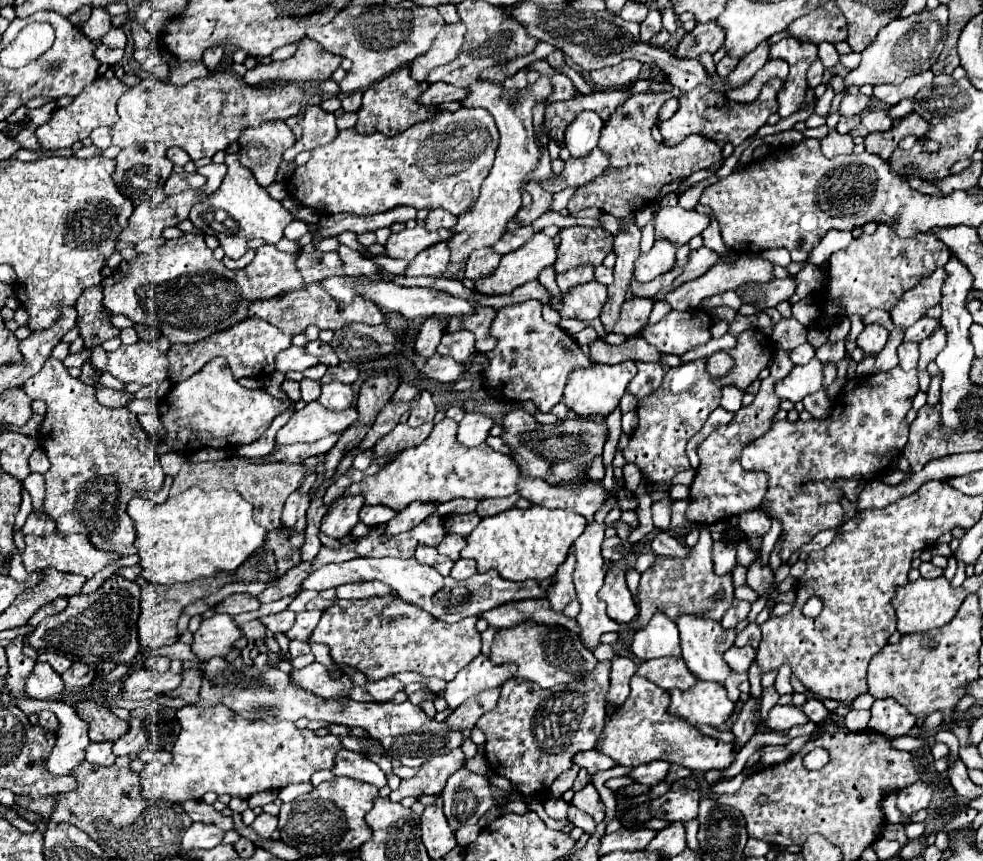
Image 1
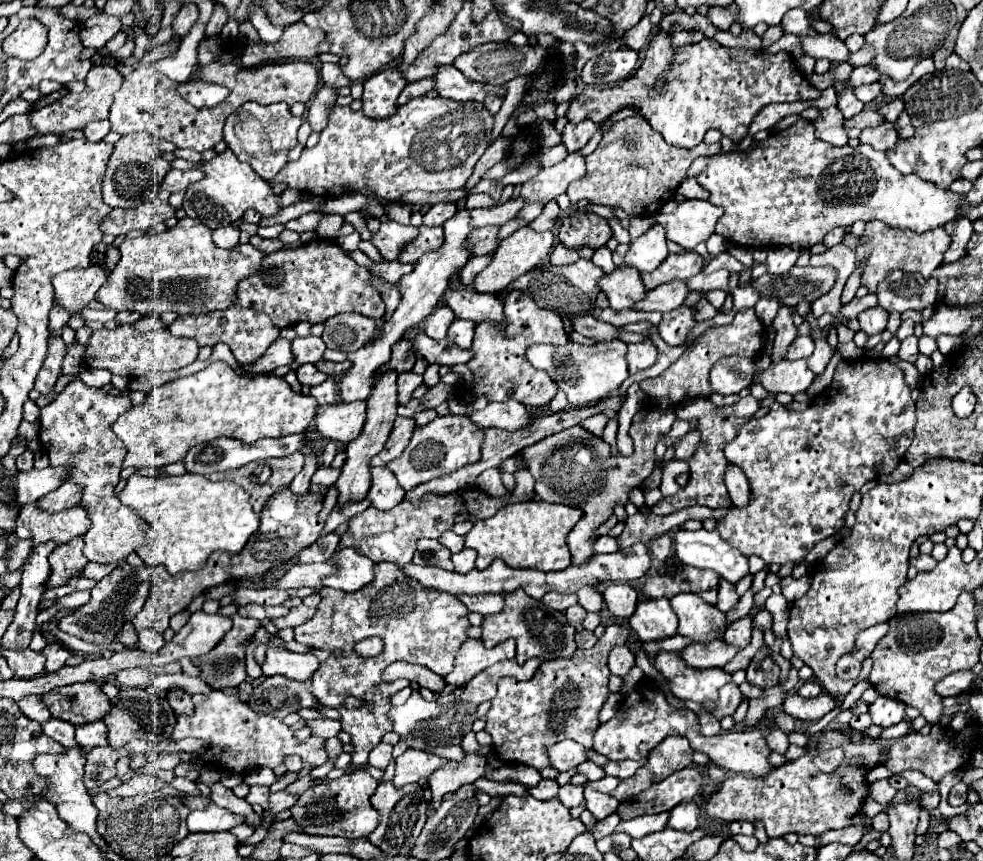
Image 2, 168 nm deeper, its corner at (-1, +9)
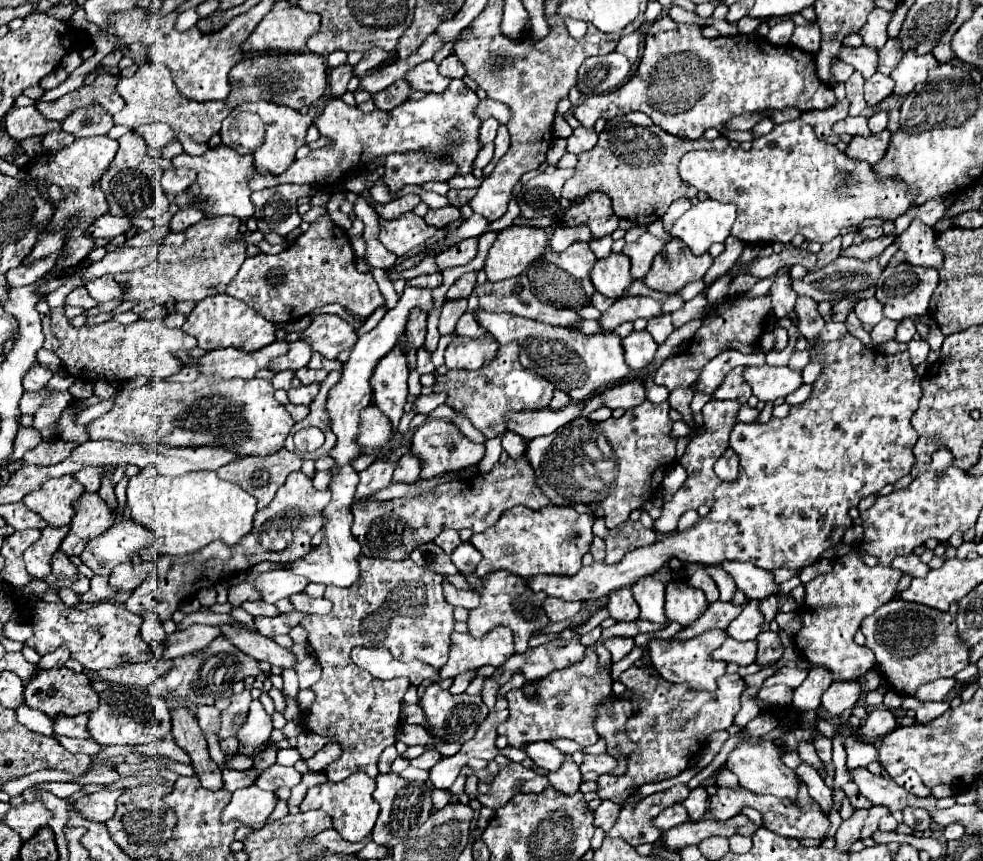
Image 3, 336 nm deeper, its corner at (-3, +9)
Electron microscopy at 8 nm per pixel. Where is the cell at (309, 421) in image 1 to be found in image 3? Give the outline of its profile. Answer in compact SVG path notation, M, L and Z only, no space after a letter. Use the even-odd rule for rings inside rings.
M376 405L364 407L360 411L360 433L356 437L356 443L366 449L378 449L390 439L390 419Z

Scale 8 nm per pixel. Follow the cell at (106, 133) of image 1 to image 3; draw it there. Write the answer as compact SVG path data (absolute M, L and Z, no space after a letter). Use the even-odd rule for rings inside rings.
M90 105L90 109L76 109L70 117L66 117L66 121L62 121L62 129L74 137L106 135L112 127L112 115L102 113L96 105Z

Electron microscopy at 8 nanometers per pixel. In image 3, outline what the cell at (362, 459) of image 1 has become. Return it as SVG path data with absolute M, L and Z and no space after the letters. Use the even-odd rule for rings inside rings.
M406 453L394 469L392 483L414 483L414 481L418 481L418 469L420 469L418 459L414 459L412 453Z

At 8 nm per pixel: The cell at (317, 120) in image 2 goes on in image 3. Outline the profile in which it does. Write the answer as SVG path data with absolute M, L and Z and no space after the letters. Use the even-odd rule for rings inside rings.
M346 63L346 65L340 65L336 69L332 69L330 73L330 83L328 83L328 95L330 97L342 97L346 93L346 85L352 77L352 67Z

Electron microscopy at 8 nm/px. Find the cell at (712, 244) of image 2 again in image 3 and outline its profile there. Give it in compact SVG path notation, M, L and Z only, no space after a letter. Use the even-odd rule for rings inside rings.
M703 279L698 281L688 283L679 293L679 295L684 299L684 301L689 301L693 299L696 295L702 292L704 289Z

